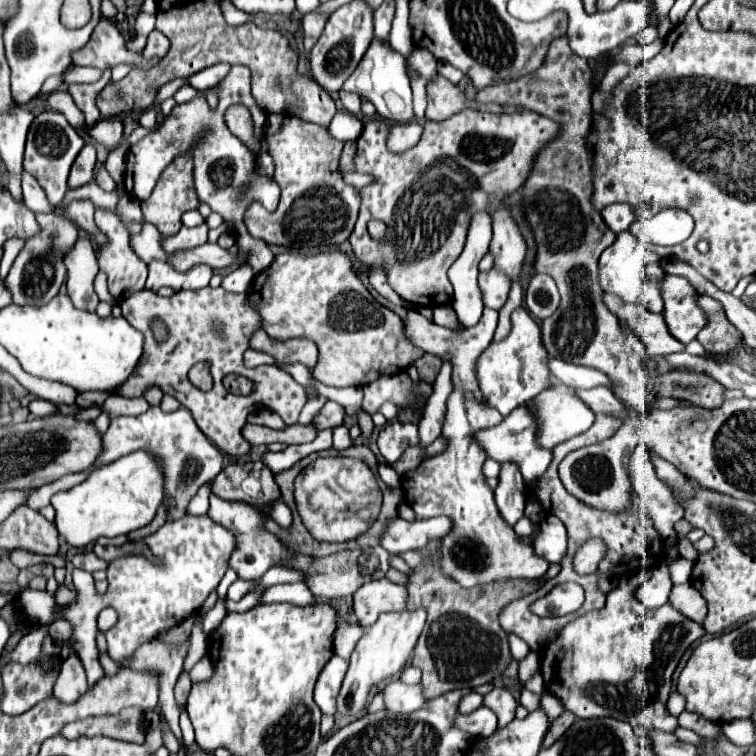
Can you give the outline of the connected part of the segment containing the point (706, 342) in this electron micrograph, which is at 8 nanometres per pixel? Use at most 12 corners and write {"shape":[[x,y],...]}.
{"shape":[[698,294],[708,325],[698,341],[710,355],[728,357],[742,333],[720,302]]}

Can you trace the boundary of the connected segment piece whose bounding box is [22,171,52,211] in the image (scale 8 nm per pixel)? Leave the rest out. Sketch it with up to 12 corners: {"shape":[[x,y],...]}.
{"shape":[[22,171],[24,203],[32,211],[52,211],[36,179]]}

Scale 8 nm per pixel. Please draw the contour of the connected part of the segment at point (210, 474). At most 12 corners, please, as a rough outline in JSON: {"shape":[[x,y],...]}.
{"shape":[[184,407],[114,417],[96,467],[138,449],[164,459],[170,521],[222,471]]}

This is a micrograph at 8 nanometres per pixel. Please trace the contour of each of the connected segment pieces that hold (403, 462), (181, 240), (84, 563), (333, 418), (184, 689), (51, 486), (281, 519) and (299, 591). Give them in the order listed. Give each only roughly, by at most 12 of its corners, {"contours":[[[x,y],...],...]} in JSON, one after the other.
{"contours":[[[420,445],[404,451],[394,463],[396,471],[416,469],[424,459]],[[208,225],[182,227],[176,235],[162,235],[166,255],[204,245]],[[80,551],[72,565],[90,573],[108,567],[92,551]],[[328,401],[314,417],[318,431],[344,423],[344,409]],[[182,673],[174,687],[178,703],[186,703],[192,681],[190,675]],[[86,473],[64,475],[28,497],[28,507],[40,511],[52,495],[84,481]],[[282,499],[268,505],[268,515],[280,525],[290,527],[292,513]],[[306,583],[268,587],[264,603],[318,605]]]}

